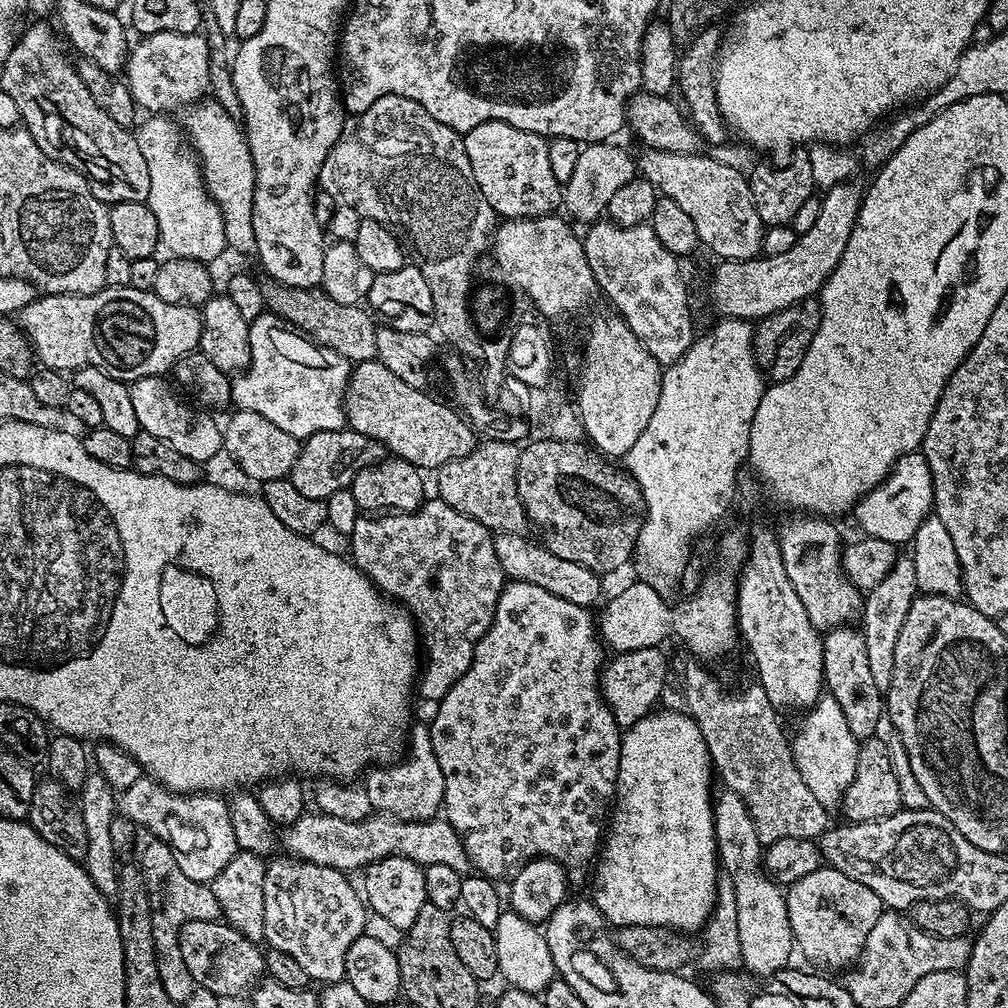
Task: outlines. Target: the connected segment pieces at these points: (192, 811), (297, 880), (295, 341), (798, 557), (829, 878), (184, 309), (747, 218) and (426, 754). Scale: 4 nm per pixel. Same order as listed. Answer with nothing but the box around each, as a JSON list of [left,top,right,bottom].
[[118,774,238,882],[262,858,369,985],[232,310,353,442],[778,514,866,630],[787,866,885,969],[18,286,202,382],[638,148,765,260],[362,723,445,821]]

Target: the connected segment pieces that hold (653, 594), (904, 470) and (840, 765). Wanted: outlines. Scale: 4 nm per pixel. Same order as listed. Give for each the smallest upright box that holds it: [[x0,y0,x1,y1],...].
[[598,580,675,652],[854,451,934,546],[790,694,861,809]]

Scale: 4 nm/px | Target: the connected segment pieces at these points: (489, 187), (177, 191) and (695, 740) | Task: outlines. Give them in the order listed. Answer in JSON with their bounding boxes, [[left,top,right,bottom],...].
[[463,120,562,220],[134,114,228,262],[590,710,718,934]]

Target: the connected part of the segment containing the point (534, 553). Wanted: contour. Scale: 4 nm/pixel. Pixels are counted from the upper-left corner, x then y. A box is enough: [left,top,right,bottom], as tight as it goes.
[494,532,601,607]

